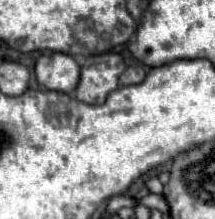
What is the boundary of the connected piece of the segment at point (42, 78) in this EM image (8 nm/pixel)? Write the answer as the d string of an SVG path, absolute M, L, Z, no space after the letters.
M65 53L41 55L35 65L35 77L37 83L49 91L71 93L79 81L79 65Z

